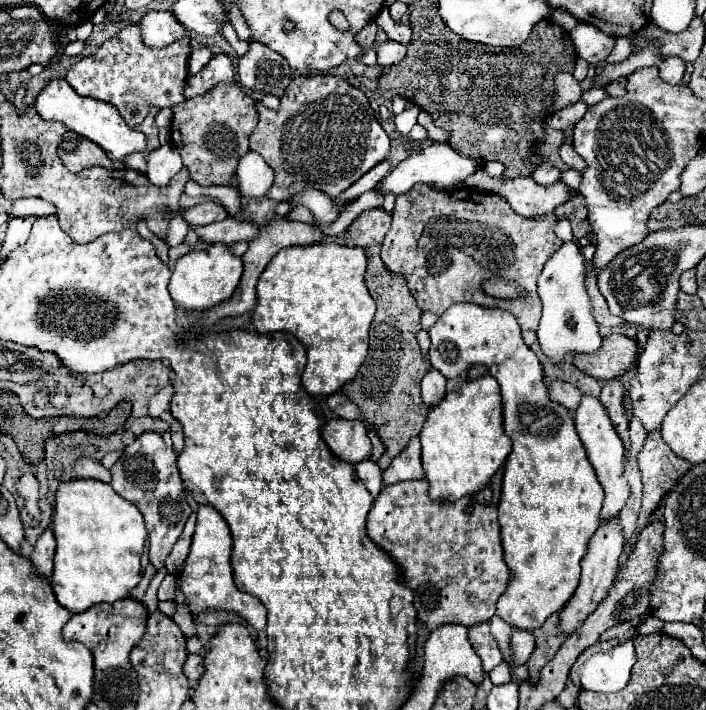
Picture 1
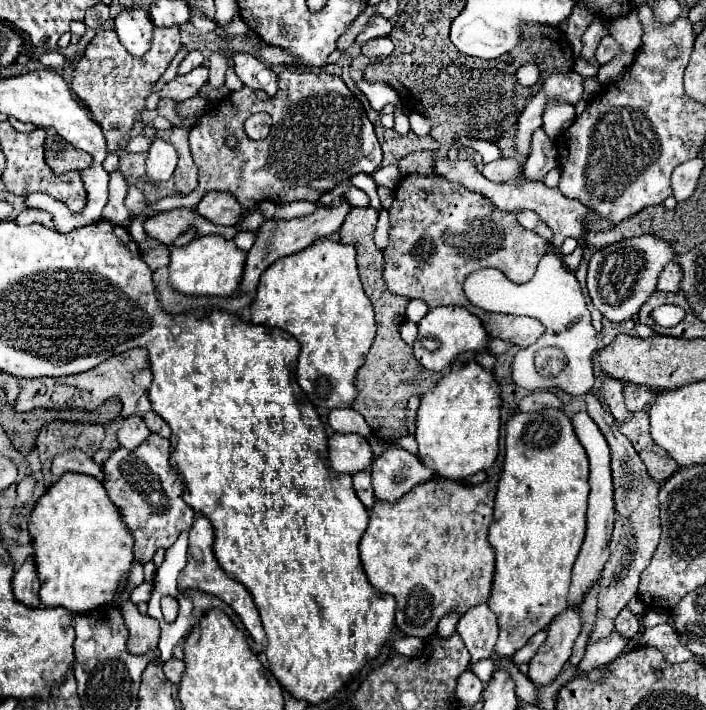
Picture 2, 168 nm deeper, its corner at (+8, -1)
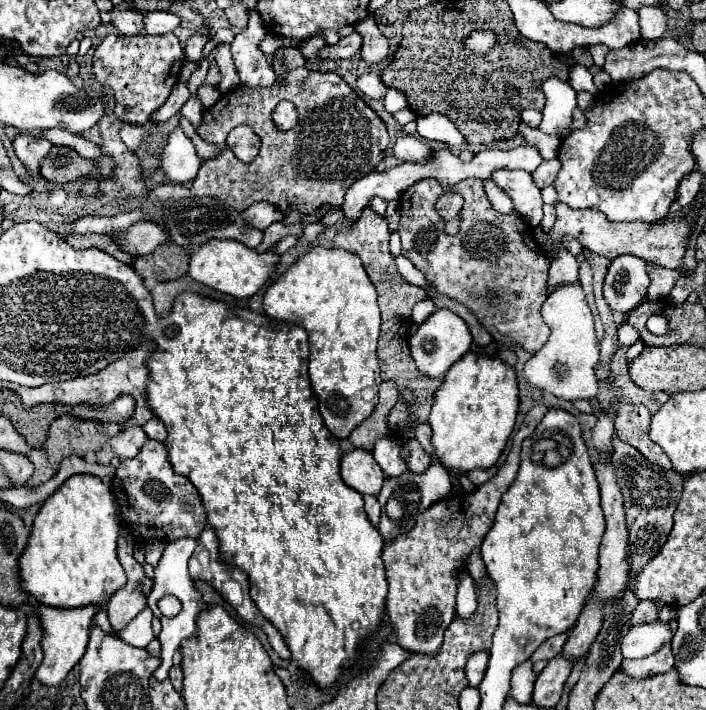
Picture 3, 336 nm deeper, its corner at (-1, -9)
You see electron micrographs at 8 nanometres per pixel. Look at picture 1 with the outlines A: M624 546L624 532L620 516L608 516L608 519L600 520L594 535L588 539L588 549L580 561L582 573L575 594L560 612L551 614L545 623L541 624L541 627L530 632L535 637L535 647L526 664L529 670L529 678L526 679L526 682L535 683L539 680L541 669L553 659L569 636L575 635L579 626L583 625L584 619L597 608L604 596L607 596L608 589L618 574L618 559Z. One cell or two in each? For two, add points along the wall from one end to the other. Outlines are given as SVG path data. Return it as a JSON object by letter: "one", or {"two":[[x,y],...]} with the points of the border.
{"A":{"two":[[560,612],[559,626],[570,634]]}}

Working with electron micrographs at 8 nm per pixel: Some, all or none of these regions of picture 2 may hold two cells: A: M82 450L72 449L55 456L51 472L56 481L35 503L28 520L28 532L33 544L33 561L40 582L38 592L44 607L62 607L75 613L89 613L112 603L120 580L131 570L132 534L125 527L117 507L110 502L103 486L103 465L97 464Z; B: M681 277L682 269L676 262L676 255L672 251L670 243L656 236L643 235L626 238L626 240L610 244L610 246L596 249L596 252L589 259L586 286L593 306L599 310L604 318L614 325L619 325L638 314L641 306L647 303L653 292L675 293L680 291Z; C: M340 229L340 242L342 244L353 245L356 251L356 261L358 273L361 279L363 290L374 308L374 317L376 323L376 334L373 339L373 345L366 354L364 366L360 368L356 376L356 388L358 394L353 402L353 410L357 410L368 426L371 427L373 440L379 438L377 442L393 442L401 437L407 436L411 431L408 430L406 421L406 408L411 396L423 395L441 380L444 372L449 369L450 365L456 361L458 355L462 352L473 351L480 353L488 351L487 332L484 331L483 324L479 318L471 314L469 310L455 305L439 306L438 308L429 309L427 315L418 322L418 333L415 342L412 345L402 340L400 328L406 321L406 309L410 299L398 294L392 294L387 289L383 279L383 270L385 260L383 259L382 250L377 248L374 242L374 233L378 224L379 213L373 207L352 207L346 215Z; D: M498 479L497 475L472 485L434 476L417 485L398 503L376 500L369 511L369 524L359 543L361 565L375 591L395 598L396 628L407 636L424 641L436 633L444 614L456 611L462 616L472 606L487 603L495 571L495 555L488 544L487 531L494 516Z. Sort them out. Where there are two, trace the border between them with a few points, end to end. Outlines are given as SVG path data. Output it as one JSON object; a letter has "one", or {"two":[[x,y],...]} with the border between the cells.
{"A":{"two":[[56,479],[66,471],[74,471],[92,475],[101,481]]},"B":{"two":[[675,261],[671,261],[658,274],[655,284],[657,290]]},"C":{"two":[[412,345],[412,355],[423,367],[443,373]]},"D":"one"}

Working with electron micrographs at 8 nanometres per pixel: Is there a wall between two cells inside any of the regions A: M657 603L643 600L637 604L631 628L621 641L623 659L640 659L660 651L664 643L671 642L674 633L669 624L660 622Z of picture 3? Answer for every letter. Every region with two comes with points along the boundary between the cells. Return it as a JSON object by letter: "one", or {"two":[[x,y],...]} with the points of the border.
{"A":{"two":[[659,619],[645,623],[632,625]]}}

